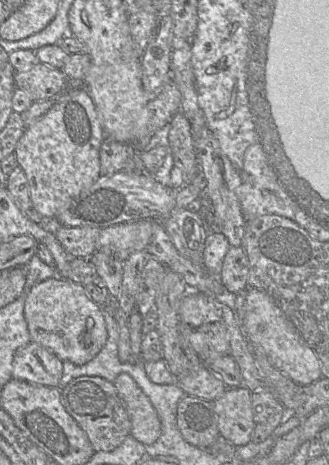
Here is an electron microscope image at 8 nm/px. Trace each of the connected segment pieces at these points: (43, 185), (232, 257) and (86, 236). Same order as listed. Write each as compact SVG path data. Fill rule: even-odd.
M81 85L59 94L52 108L26 127L15 155L27 176L31 201L42 216L56 218L101 176L99 150L105 136L94 102Z
M231 246L225 255L220 281L228 294L234 296L248 288L249 260L242 246Z
M61 226L54 234L70 257L90 258L98 250L100 229Z

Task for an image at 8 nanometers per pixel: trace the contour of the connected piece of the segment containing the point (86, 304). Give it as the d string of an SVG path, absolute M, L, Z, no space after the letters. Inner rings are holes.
M53 277L35 285L26 296L24 316L31 340L49 349L62 361L86 364L108 339L104 308L89 297L82 284L66 278Z

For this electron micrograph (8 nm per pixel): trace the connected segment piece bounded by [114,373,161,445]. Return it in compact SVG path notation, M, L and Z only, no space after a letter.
M121 373L114 381L116 390L122 399L131 421L131 435L139 442L151 445L161 435L161 422L149 398L128 373Z

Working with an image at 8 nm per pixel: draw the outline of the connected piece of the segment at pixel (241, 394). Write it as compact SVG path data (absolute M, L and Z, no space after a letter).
M245 385L227 388L213 401L213 410L221 437L235 447L251 441L255 427L252 410L252 391Z

